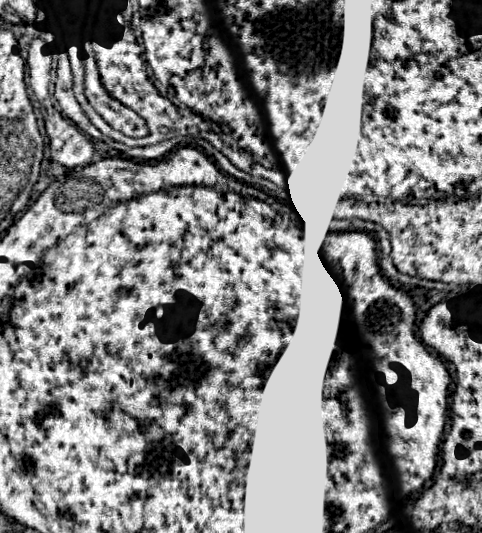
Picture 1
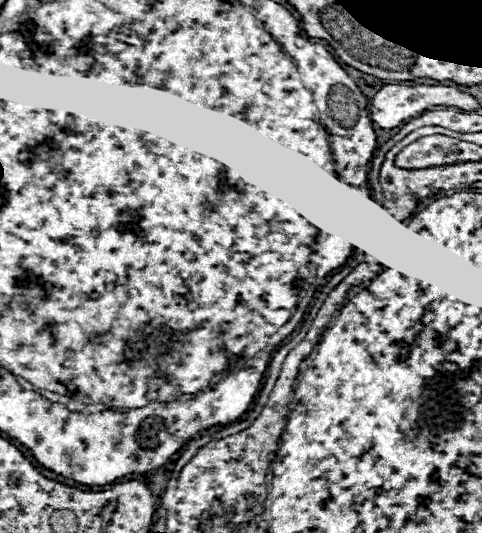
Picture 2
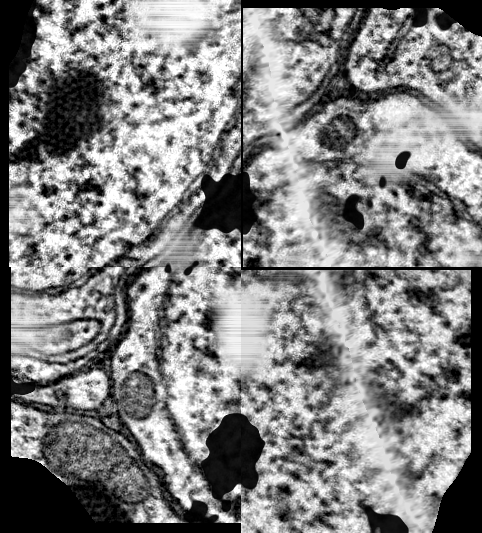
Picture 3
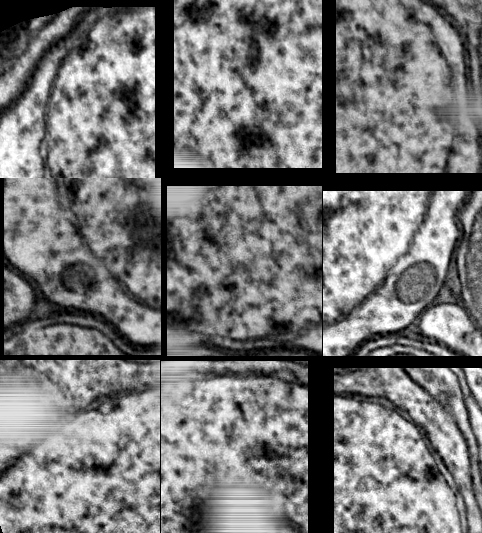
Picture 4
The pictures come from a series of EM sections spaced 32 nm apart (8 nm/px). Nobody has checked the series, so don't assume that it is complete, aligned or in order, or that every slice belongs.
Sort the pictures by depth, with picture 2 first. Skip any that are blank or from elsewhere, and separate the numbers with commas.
2, 4, 3, 1

